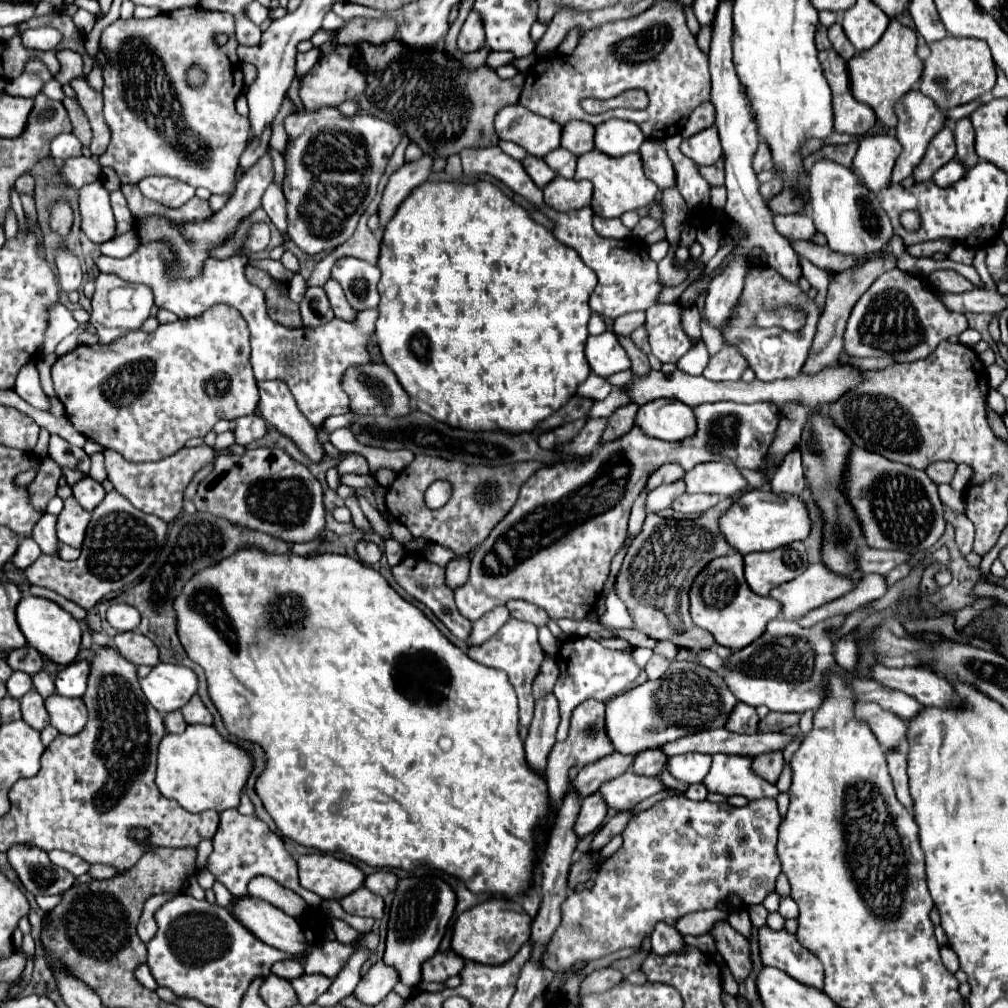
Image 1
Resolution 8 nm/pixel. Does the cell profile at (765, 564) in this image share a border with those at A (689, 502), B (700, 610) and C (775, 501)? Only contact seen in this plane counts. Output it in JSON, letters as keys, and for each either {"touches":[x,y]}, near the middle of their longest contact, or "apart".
{"A":"apart","B":{"touches":[747,581]},"C":{"touches":[774,548]}}

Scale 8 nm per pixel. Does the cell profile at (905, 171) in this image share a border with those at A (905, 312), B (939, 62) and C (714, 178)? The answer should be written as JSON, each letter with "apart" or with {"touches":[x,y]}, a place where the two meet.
{"A":"apart","B":{"touches":[930,99]},"C":"apart"}

